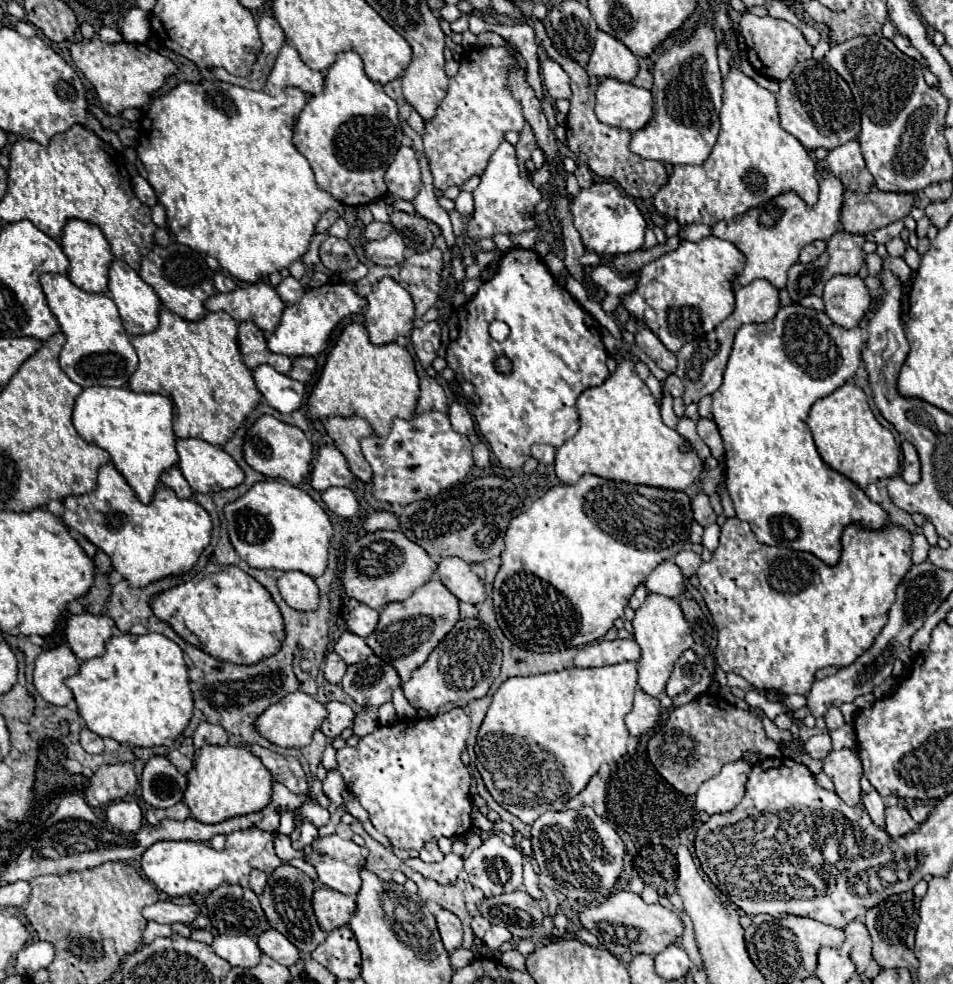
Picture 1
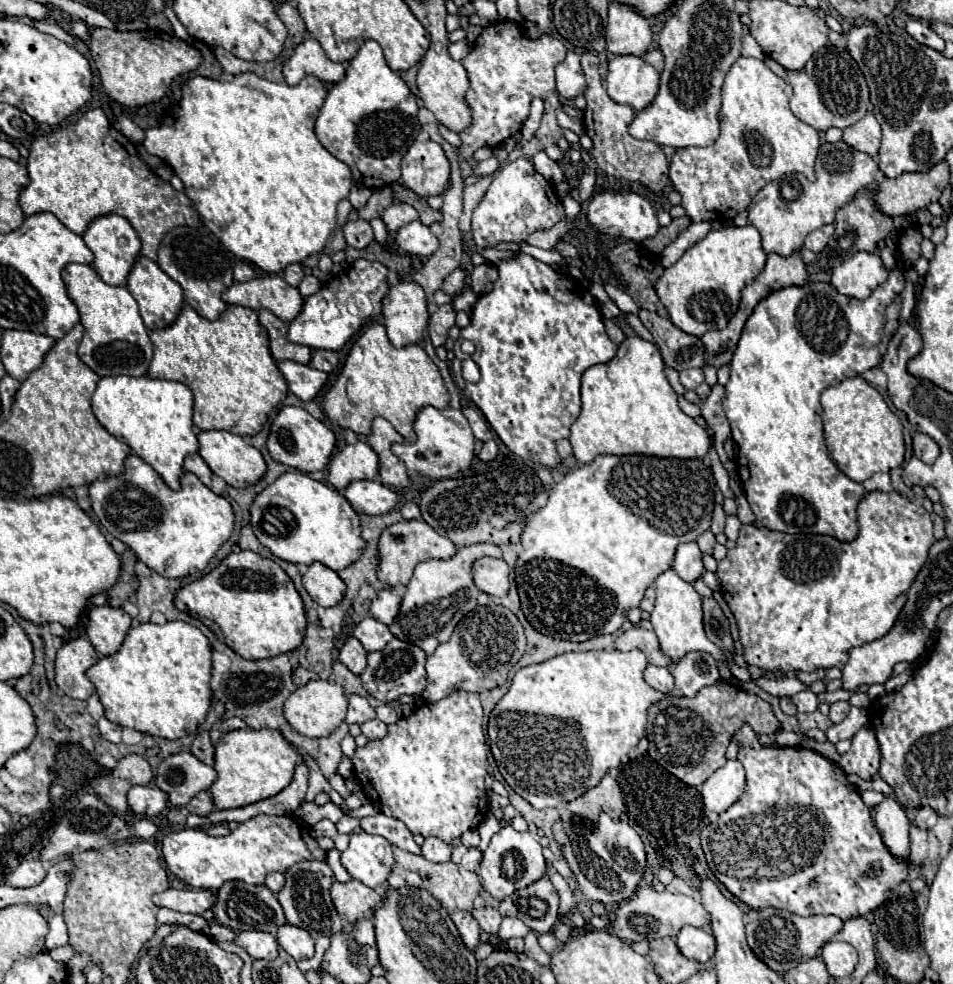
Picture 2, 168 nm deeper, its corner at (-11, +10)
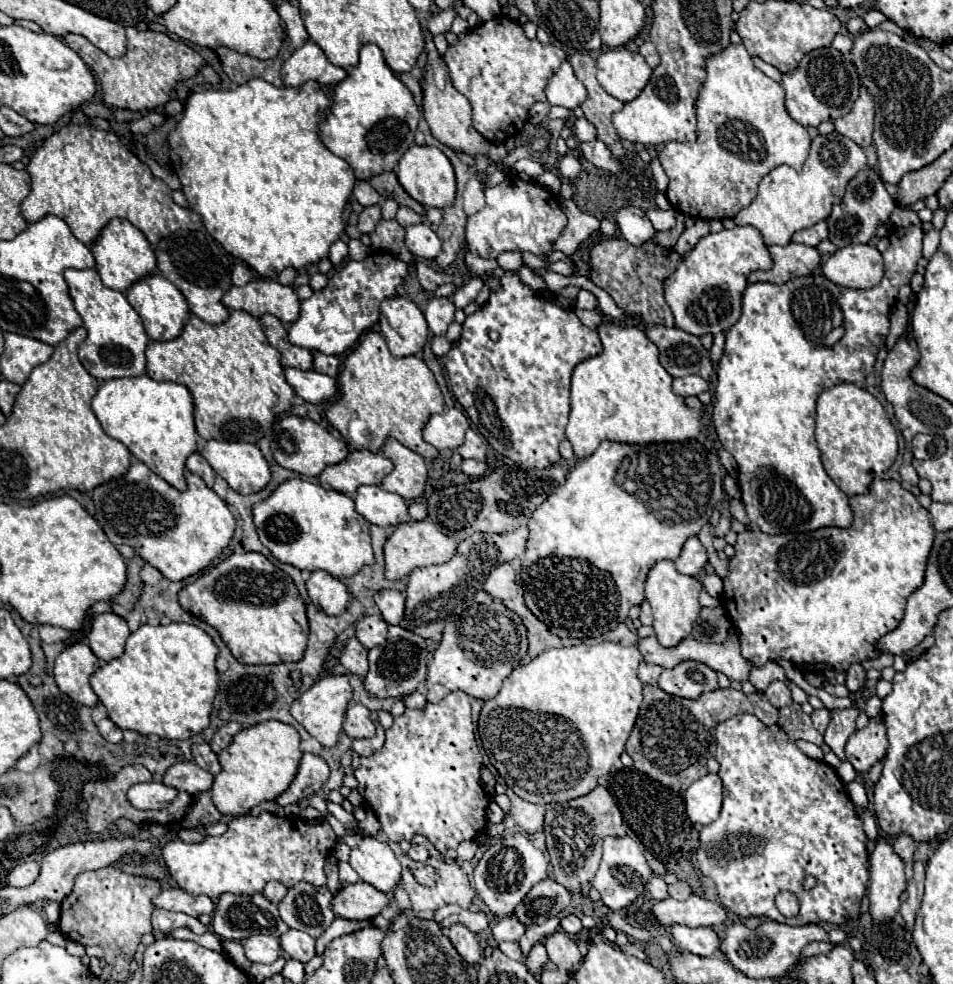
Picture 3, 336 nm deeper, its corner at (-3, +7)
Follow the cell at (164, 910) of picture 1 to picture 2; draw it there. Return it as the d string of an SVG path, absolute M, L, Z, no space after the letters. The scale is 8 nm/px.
M168 888L166 892L154 894L152 902L156 906L176 910L176 912L190 912L190 914L204 914L214 904L214 894L208 890L176 890Z

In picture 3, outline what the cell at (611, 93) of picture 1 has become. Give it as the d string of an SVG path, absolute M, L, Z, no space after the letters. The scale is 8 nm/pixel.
M626 47L608 49L598 57L598 81L606 93L620 101L632 101L646 87L652 69L638 51Z

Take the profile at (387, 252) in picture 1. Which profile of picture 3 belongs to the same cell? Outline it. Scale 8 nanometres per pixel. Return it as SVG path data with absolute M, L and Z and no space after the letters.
M426 223L406 227L406 247L422 259L436 259L442 249L438 235Z

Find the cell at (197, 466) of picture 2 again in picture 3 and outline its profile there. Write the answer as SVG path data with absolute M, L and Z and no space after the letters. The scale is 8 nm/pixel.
M192 453L192 455L188 457L188 461L186 461L186 467L188 467L192 473L200 475L200 477L206 481L206 485L208 485L208 487L212 487L212 485L214 485L216 473L214 473L214 469L208 465L208 461L206 461L200 453Z

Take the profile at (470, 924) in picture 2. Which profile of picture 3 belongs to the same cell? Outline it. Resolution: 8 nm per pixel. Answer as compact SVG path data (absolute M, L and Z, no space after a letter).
M452 925L452 927L448 927L446 935L448 935L448 939L452 941L452 945L456 947L456 951L460 953L460 957L466 963L476 965L482 959L480 943L478 943L476 935L470 929L466 929L464 925Z

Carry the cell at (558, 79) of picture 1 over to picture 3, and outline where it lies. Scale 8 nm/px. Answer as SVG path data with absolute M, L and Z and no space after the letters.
M564 61L564 65L560 65L560 69L550 77L546 95L550 105L574 109L586 99L586 87L576 79L572 65Z

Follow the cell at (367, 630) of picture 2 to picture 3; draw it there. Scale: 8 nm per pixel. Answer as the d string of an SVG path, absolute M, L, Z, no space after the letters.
M380 613L366 615L356 623L356 637L366 649L380 645L386 637L386 631L388 631L388 623L384 621L384 617L380 617Z

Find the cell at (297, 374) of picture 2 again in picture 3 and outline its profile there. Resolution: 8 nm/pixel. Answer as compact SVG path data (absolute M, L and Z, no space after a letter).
M286 369L286 381L294 387L296 395L306 399L308 403L324 403L336 395L336 379L318 373L318 371L302 371L302 369Z

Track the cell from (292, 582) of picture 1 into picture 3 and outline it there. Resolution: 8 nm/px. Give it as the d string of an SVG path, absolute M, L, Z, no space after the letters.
M314 571L306 587L312 603L322 607L322 611L326 611L328 615L340 615L350 605L350 593L346 585L326 571Z

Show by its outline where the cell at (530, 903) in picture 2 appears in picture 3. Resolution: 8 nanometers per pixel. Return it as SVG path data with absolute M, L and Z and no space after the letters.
M544 879L530 889L524 901L516 907L520 923L544 923L550 917L560 915L570 903L570 891L552 879Z

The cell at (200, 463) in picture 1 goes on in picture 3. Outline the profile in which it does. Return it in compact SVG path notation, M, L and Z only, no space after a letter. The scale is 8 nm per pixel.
M208 441L202 455L212 465L212 469L242 495L264 489L272 479L268 461L252 443Z

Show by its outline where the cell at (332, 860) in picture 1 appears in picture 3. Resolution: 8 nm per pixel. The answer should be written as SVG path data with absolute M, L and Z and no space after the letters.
M366 837L350 853L350 865L362 881L374 885L378 891L390 893L402 877L402 865L386 841Z

